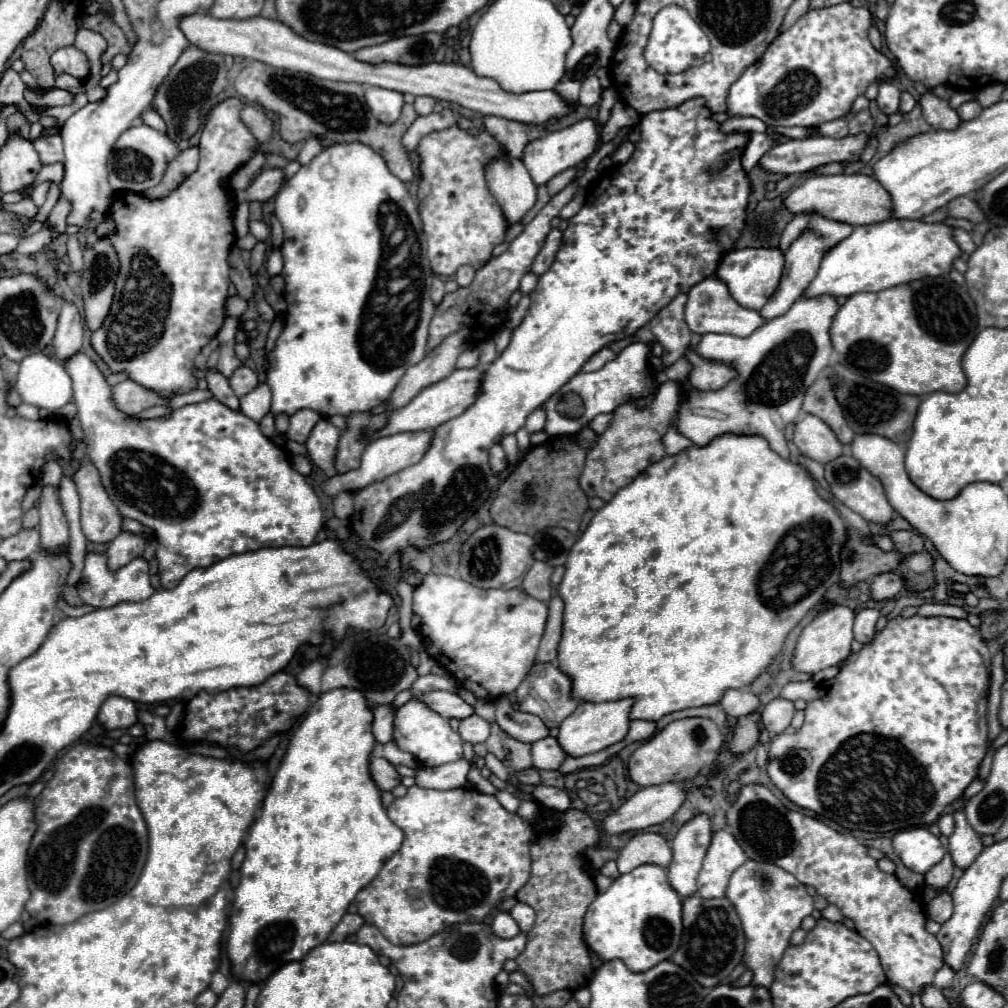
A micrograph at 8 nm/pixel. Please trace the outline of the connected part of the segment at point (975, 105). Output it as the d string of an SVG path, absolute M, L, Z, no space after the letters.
M977 100L965 102L961 108L957 108L957 114L959 114L963 120L973 120L973 118L977 118L981 112L983 112L983 106L981 106Z

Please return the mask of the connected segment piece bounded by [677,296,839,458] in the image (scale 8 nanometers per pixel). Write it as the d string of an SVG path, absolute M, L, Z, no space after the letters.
M801 296L787 314L769 320L747 338L731 334L705 334L691 350L707 360L735 364L739 376L717 392L689 390L685 402L679 406L679 432L691 438L697 446L727 432L759 434L777 454L789 458L783 428L797 420L805 390L829 366L829 358L833 354L829 324L833 322L837 308L839 304L835 296Z

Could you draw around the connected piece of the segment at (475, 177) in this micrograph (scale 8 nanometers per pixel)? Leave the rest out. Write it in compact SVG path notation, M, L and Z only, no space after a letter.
M455 124L451 128L427 134L419 142L417 154L421 158L421 164L419 164L421 178L419 178L417 198L419 198L419 214L423 220L423 234L429 244L427 256L431 262L431 270L437 276L453 276L455 270L463 264L469 264L473 268L485 266L493 256L493 248L497 244L505 242L505 234L509 228L509 224L503 216L503 210L501 210L501 206L497 206L497 200L489 192L487 180L485 180L485 168L491 162L503 158L505 148L483 126L479 128L477 134L469 134L459 124Z

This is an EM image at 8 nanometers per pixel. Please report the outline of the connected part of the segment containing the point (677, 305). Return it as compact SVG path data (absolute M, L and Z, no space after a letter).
M681 294L649 322L651 332L665 350L663 354L665 366L671 366L689 348L691 330L685 324L685 304L687 304L687 296Z

